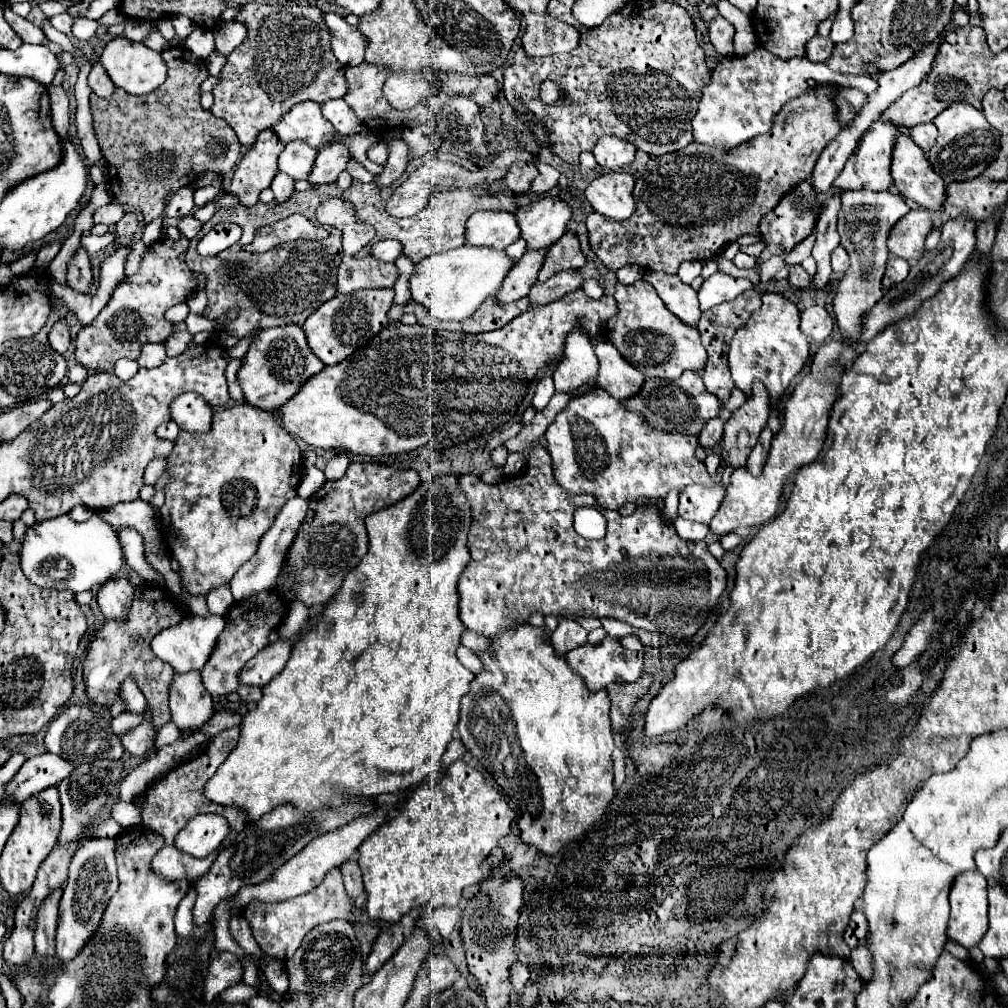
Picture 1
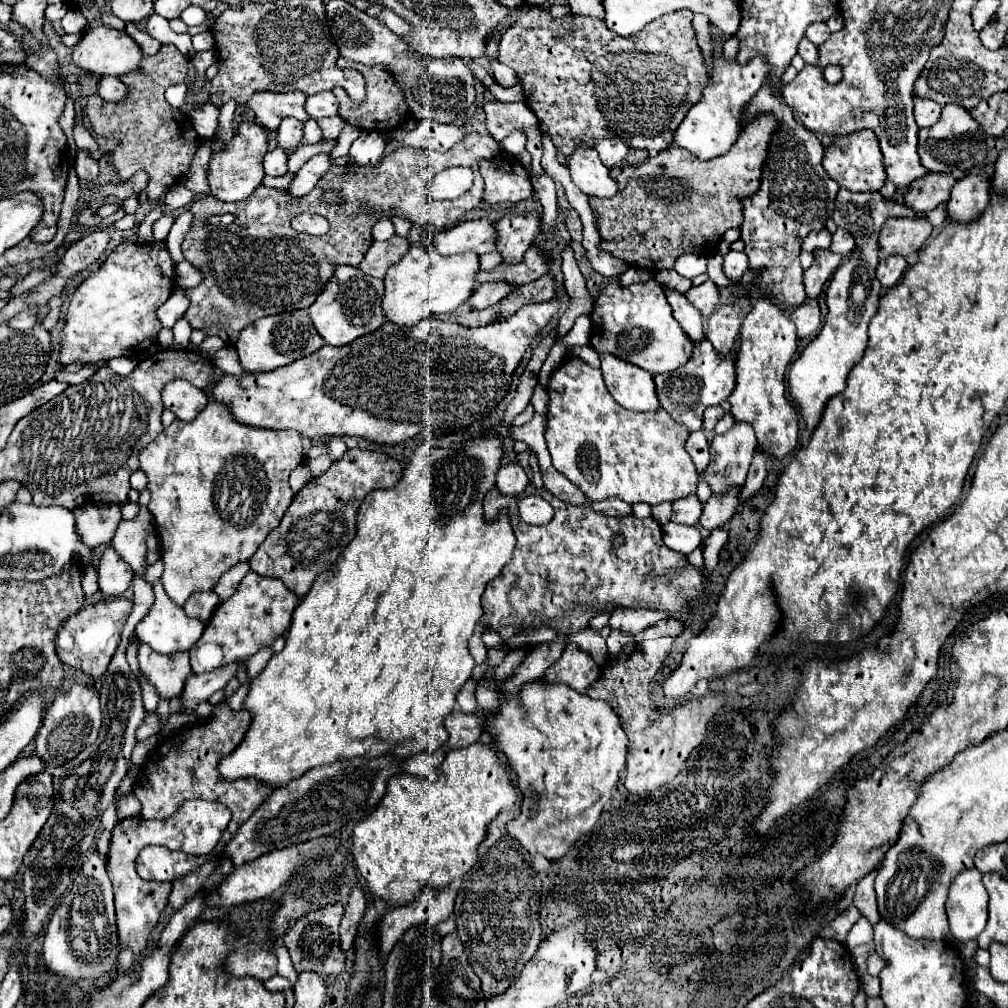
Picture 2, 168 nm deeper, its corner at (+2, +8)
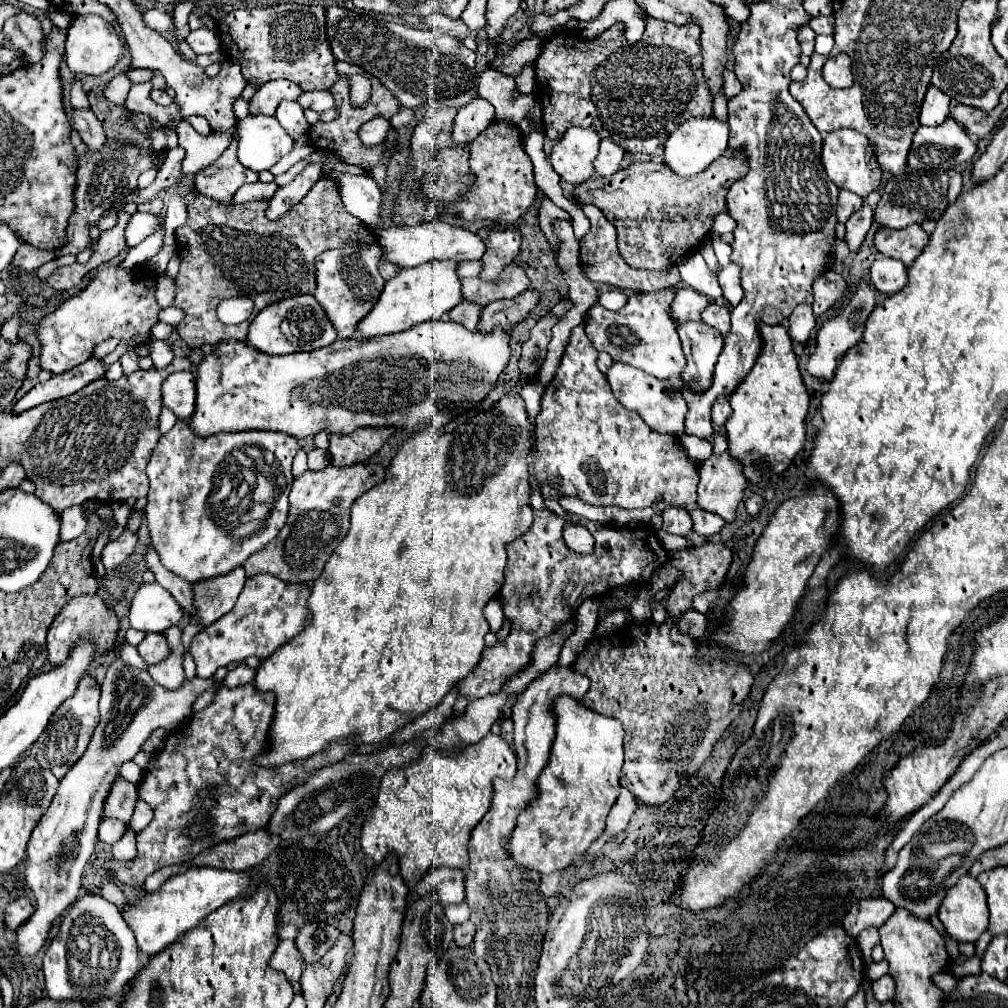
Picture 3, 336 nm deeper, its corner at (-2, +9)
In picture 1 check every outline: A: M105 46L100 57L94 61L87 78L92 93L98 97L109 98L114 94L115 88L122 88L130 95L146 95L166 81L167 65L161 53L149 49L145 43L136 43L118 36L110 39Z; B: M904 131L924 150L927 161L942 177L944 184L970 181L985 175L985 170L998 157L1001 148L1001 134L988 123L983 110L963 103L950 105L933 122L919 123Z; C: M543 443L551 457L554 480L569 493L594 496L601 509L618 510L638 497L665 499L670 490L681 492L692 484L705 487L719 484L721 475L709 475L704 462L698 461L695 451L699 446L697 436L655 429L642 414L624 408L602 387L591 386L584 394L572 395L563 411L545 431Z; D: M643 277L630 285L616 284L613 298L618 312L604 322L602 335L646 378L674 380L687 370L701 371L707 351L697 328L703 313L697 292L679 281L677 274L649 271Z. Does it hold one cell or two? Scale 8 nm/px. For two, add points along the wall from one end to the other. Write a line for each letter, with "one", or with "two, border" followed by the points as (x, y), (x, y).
A: two, border (97, 59), (106, 73), (115, 87)
B: two, border (933, 122), (937, 129), (937, 136), (927, 154)
C: one
D: two, border (642, 279), (654, 289), (665, 306), (679, 320), (696, 328)

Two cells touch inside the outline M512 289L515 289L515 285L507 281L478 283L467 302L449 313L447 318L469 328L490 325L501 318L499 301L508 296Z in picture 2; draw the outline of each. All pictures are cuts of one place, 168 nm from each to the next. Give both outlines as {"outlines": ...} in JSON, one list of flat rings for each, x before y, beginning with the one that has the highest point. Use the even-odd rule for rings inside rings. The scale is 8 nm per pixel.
{"outlines":[[[488,281,478,283,474,293,467,300,467,304,473,308,485,309,502,301,510,294,515,285,507,283,507,281]],[[464,302,460,308,449,313,447,318,462,326,476,328,494,323,501,318,500,311,501,303,499,302,485,309,473,308,472,305]]]}

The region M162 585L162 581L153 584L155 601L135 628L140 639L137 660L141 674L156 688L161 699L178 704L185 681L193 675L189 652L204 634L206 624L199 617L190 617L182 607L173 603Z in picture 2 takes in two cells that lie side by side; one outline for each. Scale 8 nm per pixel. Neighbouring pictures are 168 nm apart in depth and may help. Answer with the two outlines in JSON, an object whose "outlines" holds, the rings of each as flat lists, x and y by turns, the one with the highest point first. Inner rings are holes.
{"outlines":[[[162,581,153,584,155,601,142,621,136,625,135,633,140,639,140,644,148,645,156,653,172,655,179,652,190,652,192,646,196,646,196,642,204,634,206,624,199,617,190,617,182,607,173,603,162,585]],[[141,643,137,660,141,674,146,676,148,683,156,688,161,699,178,704,185,681,193,675,189,652,162,655]]]}

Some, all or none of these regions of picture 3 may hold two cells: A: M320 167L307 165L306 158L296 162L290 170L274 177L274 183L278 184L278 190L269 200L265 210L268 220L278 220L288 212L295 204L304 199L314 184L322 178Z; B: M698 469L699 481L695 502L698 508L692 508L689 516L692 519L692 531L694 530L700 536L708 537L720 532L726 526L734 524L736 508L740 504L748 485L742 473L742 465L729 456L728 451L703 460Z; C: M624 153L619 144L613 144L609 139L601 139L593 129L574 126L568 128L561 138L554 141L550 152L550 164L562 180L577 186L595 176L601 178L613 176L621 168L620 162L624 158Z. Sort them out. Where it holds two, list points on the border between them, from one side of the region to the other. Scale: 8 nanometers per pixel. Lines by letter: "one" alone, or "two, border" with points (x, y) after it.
A: two, border (307, 165), (290, 181), (279, 187)
B: two, border (698, 508), (712, 511), (728, 524)
C: two, border (601, 139), (598, 144), (599, 150), (592, 160), (592, 165), (597, 175)

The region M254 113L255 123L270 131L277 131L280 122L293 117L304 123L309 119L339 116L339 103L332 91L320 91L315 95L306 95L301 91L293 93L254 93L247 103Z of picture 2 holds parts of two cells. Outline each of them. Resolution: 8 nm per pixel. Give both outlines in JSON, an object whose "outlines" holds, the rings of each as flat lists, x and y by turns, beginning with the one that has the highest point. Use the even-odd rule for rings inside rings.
{"outlines":[[[259,91,248,100,248,107,254,113,255,123,266,127,270,131,277,131,280,122,286,117,293,117,304,123,311,119,305,108,306,93,294,91,293,93,269,93]],[[320,91,315,95,309,95,305,101,305,108,311,119,339,116,339,103,332,91]]]}

